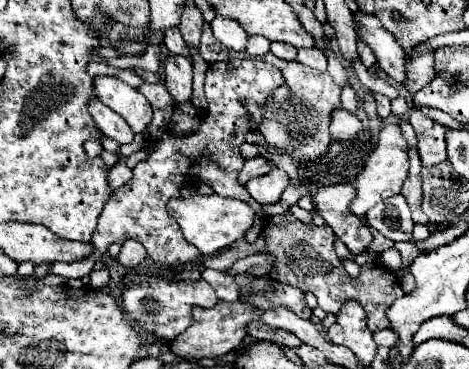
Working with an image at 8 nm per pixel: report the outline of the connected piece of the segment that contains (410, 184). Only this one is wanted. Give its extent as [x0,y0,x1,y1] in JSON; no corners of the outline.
[401,147,427,225]

